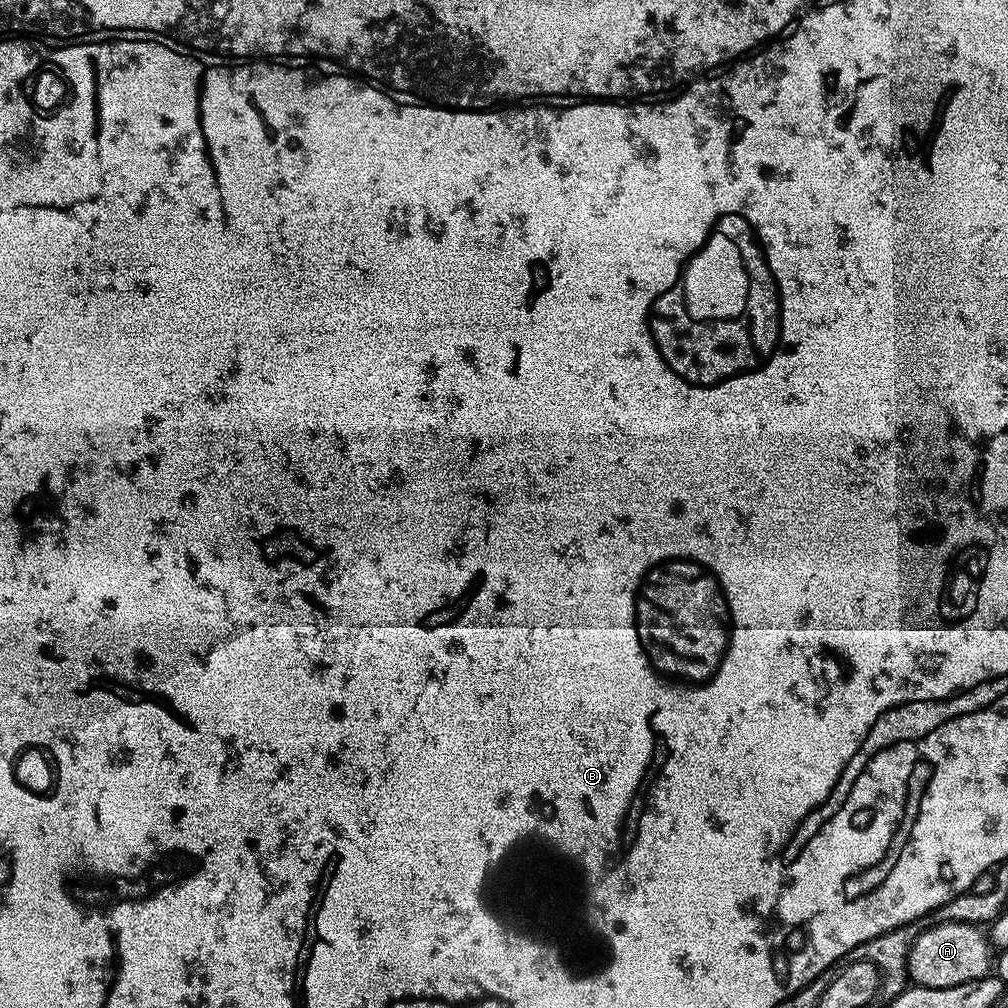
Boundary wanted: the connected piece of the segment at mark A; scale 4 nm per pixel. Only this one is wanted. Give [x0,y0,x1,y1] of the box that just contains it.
[906,921,992,988]

